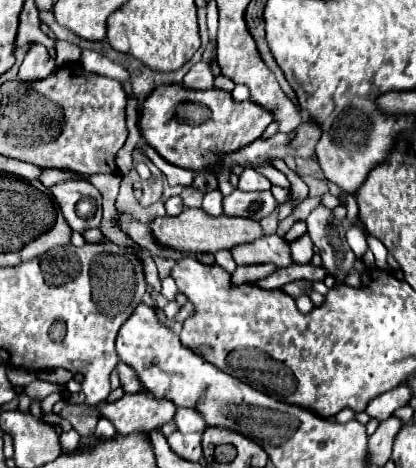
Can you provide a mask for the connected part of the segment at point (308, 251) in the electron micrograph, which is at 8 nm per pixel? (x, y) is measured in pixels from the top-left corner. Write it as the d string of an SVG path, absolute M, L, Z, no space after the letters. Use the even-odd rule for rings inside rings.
M304 234L304 236L300 236L300 238L296 238L292 242L292 258L294 258L294 262L308 264L312 260L312 256L314 256L314 242L310 240L308 234Z

